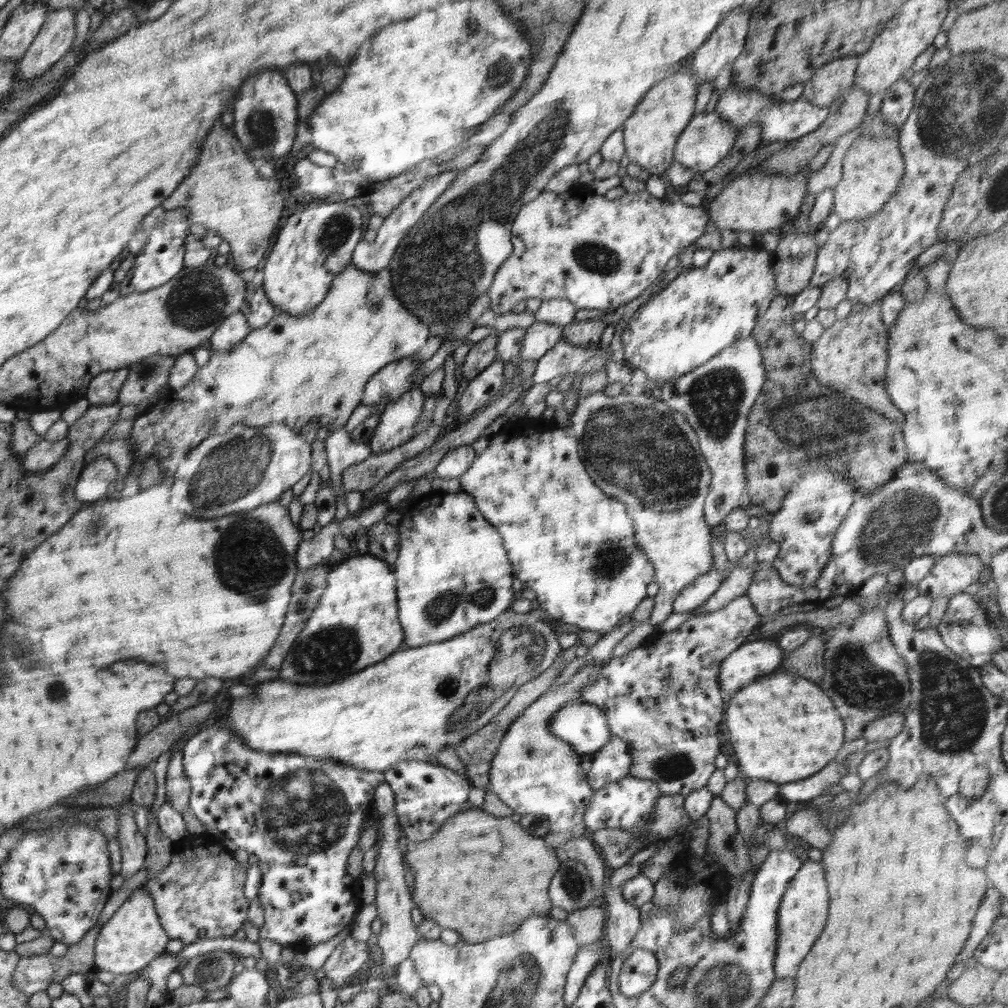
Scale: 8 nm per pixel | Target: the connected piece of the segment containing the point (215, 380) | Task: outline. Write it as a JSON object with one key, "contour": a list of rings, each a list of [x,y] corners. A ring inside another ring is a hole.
{"contour":[[[350,264],[342,272],[338,272],[338,276],[334,276],[332,286],[326,296],[324,296],[324,300],[312,312],[306,312],[304,316],[288,316],[286,312],[276,311],[274,318],[264,328],[251,330],[250,334],[240,344],[234,346],[232,350],[228,350],[228,352],[211,351],[208,364],[199,367],[196,373],[194,373],[194,377],[190,379],[186,386],[178,390],[168,390],[165,395],[162,394],[160,396],[158,402],[152,403],[144,413],[134,419],[130,436],[128,436],[128,440],[132,444],[132,452],[134,452],[133,462],[134,464],[148,463],[151,459],[154,460],[154,456],[156,456],[157,468],[166,477],[174,477],[178,465],[182,463],[184,456],[186,456],[186,452],[190,452],[192,448],[196,448],[204,440],[202,434],[210,436],[210,434],[226,432],[234,424],[238,423],[246,424],[250,428],[268,426],[268,424],[274,423],[286,424],[290,418],[292,418],[292,426],[298,426],[299,430],[300,426],[308,424],[312,418],[318,418],[318,416],[324,416],[324,414],[332,414],[338,408],[338,404],[346,404],[346,408],[350,408],[350,412],[352,412],[356,406],[361,404],[364,386],[372,378],[372,375],[376,374],[378,370],[382,370],[389,362],[402,360],[408,355],[417,353],[424,346],[426,340],[430,338],[428,328],[428,324],[418,320],[418,316],[414,315],[414,312],[410,314],[410,310],[406,310],[402,306],[402,302],[394,296],[392,284],[390,284],[390,271],[385,269],[380,272],[366,272]]]}

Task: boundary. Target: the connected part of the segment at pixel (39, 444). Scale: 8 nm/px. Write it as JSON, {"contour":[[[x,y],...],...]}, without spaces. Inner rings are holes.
{"contour":[[[67,436],[56,442],[41,438],[24,453],[23,470],[27,474],[46,471],[62,459],[68,446],[70,446],[70,441]]]}

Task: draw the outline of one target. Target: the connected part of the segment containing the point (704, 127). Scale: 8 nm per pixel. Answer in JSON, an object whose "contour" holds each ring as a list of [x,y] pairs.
{"contour":[[[708,109],[705,114],[700,114],[700,116],[693,116],[686,129],[678,136],[678,142],[676,142],[676,148],[674,148],[675,166],[685,167],[696,173],[709,171],[722,158],[726,158],[730,154],[730,150],[732,150],[733,144],[740,133],[739,128],[725,122],[721,115],[712,109]]]}

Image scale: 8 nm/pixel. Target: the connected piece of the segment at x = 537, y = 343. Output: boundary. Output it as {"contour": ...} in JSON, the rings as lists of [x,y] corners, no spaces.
{"contour":[[[535,322],[525,329],[518,362],[522,362],[522,360],[537,361],[542,358],[558,342],[562,329],[563,327],[560,325],[551,322]]]}

